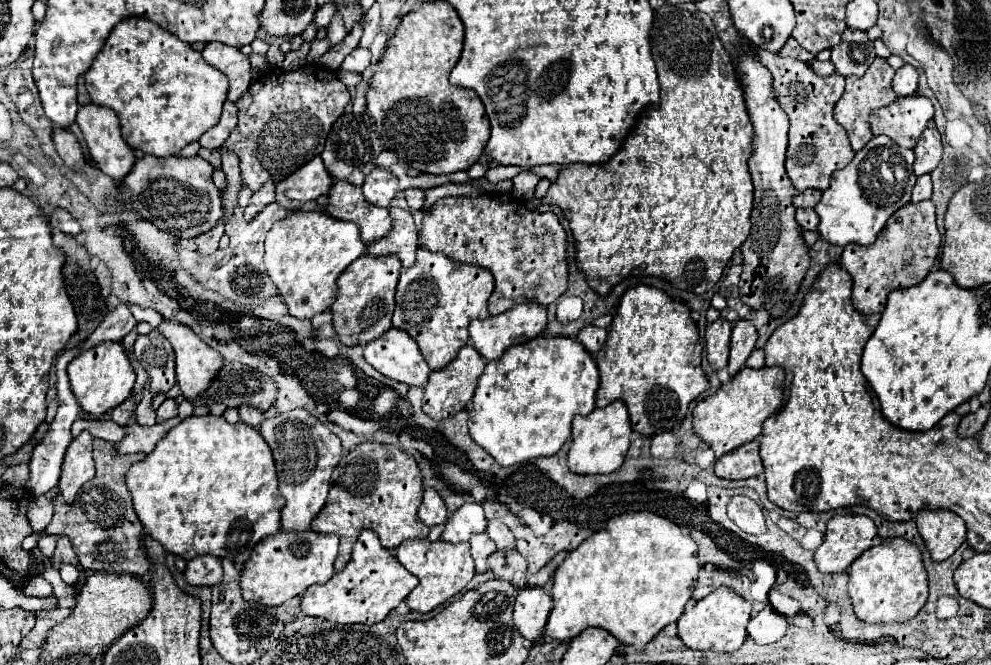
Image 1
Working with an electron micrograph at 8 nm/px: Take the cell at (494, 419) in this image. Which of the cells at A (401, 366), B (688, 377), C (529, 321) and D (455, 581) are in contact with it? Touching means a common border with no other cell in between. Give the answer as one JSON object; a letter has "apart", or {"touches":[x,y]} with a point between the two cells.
{"A":"apart","B":{"touches":[599,379]},"C":{"touches":[516,344]},"D":"apart"}

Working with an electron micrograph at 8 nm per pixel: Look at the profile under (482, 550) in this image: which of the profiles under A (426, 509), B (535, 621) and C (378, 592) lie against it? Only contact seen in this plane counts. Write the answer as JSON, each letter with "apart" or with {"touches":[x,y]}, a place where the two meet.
{"A":"apart","B":"apart","C":"apart"}

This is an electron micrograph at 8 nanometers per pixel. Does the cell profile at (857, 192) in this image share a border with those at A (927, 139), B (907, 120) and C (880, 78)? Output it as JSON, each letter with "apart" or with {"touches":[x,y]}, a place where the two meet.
{"A":{"touches":[913,163]},"B":{"touches":[894,141]},"C":{"touches":[864,145]}}

